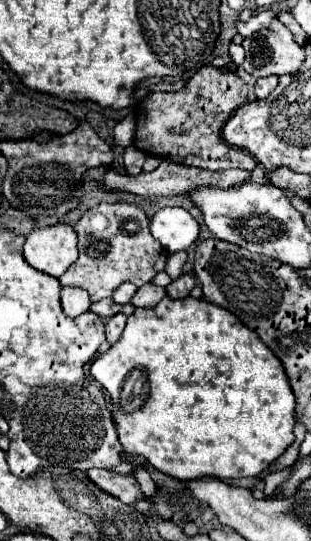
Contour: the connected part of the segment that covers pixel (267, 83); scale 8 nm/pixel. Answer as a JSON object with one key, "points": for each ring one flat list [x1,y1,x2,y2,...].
{"points":[[263,77,255,83,255,97,265,99,277,87,277,77]]}

